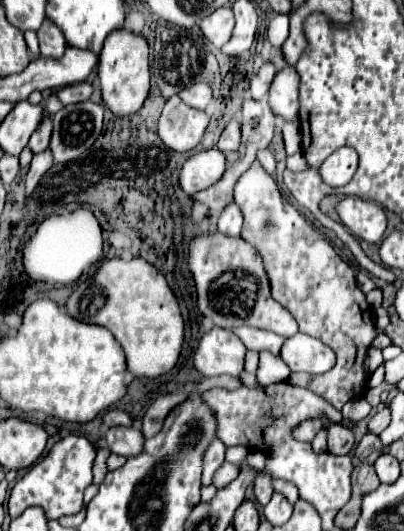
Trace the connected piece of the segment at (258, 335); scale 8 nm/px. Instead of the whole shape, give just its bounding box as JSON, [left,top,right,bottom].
[234,327,284,355]

